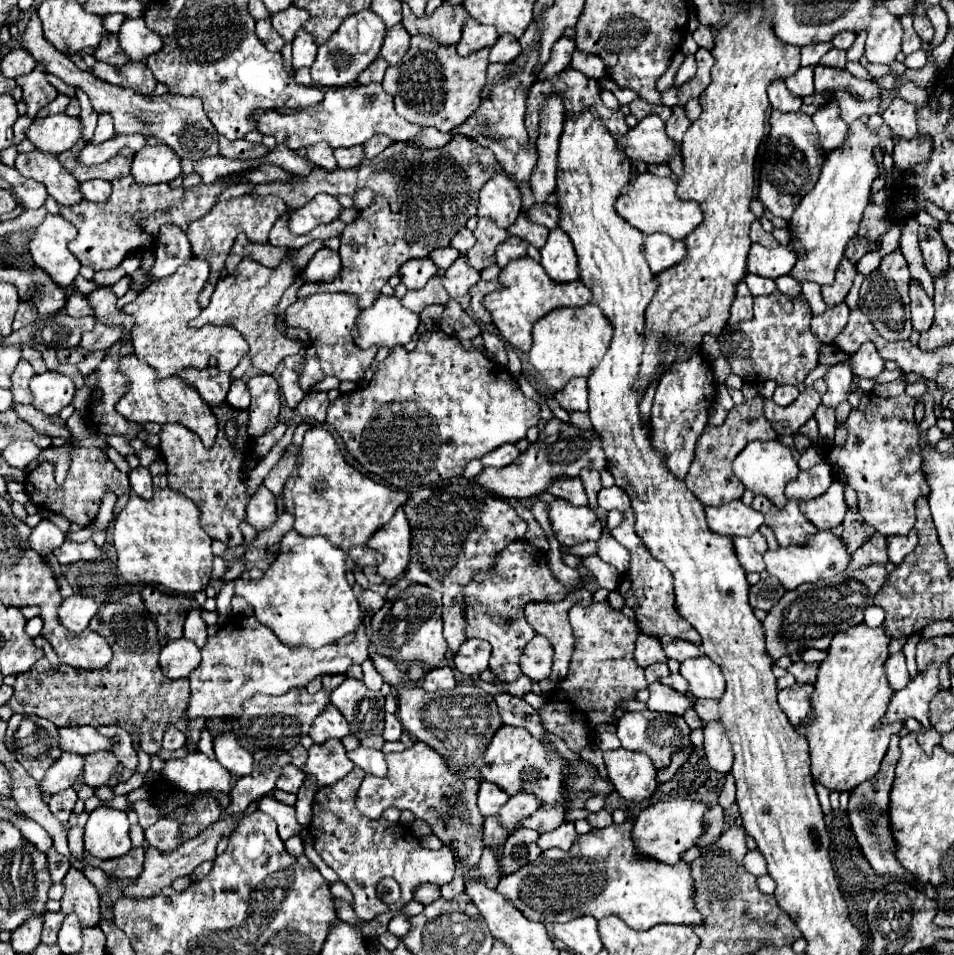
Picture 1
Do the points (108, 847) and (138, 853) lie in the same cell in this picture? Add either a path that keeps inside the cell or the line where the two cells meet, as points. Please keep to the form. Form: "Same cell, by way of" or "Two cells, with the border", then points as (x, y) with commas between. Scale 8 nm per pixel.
Two cells, with the border (85, 851), (89, 852), (94, 858), (109, 860), (125, 856), (133, 847)

